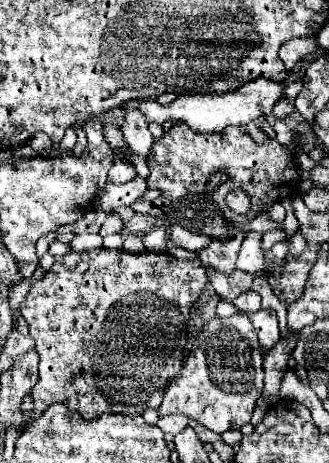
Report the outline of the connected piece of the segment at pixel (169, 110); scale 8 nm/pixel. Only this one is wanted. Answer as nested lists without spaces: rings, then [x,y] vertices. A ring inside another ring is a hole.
[[[255,79],[255,81],[247,81],[245,85],[241,85],[235,91],[227,91],[221,95],[181,95],[175,99],[175,103],[171,105],[161,105],[157,101],[141,101],[139,111],[145,115],[147,122],[156,122],[163,125],[165,121],[173,119],[179,123],[187,123],[195,133],[215,133],[221,131],[229,125],[247,125],[249,121],[255,121],[259,115],[267,115],[271,117],[271,109],[273,105],[281,99],[283,95],[283,87],[275,81],[267,81],[267,79]]]

